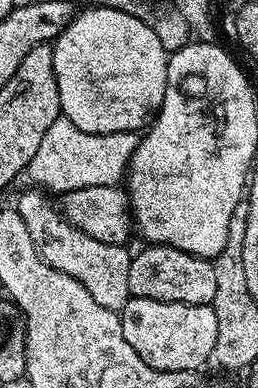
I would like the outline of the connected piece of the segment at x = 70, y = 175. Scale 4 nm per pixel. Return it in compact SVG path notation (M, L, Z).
M61 117L45 129L45 138L41 140L37 153L33 153L33 161L29 161L25 179L31 182L28 184L32 188L47 193L89 189L93 185L114 187L124 182L139 141L140 136L133 131L87 133L85 129L77 129L73 121Z

